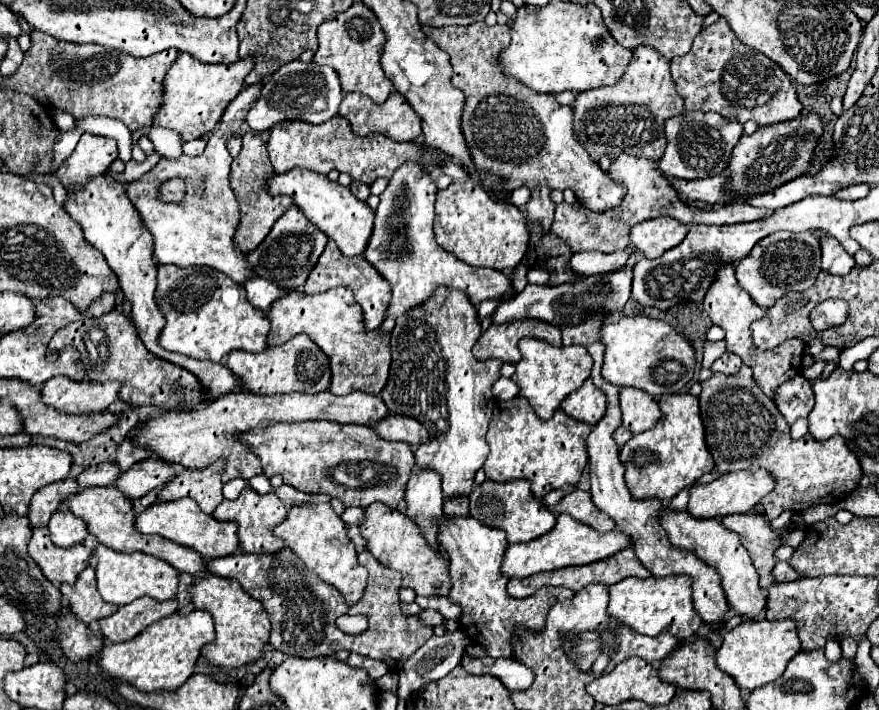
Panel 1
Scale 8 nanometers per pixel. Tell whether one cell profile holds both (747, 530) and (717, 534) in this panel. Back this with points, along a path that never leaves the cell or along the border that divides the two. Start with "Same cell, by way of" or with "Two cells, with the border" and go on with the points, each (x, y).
Two cells, with the border (721, 520), (721, 523), (729, 531), (735, 532), (740, 537), (741, 545), (749, 552), (751, 561), (757, 570), (760, 588), (765, 589)

